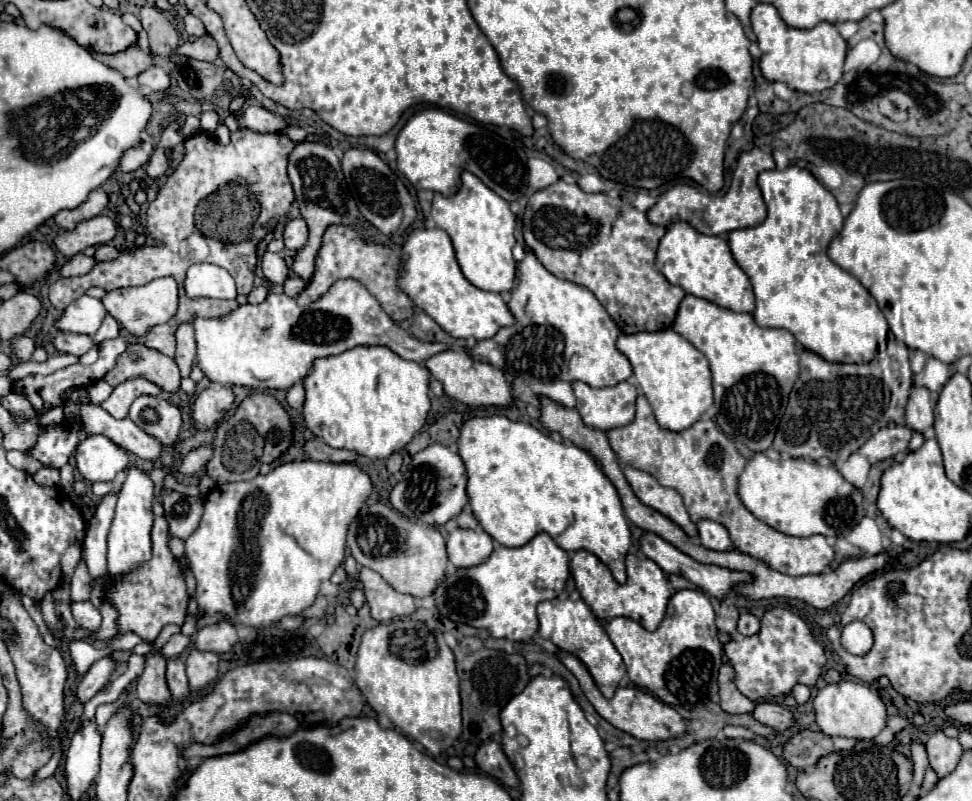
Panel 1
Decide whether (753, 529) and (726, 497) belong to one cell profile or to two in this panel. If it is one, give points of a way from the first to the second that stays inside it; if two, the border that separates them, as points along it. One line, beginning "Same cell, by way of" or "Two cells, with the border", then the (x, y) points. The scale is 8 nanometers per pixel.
Same cell, by way of (733, 500)

